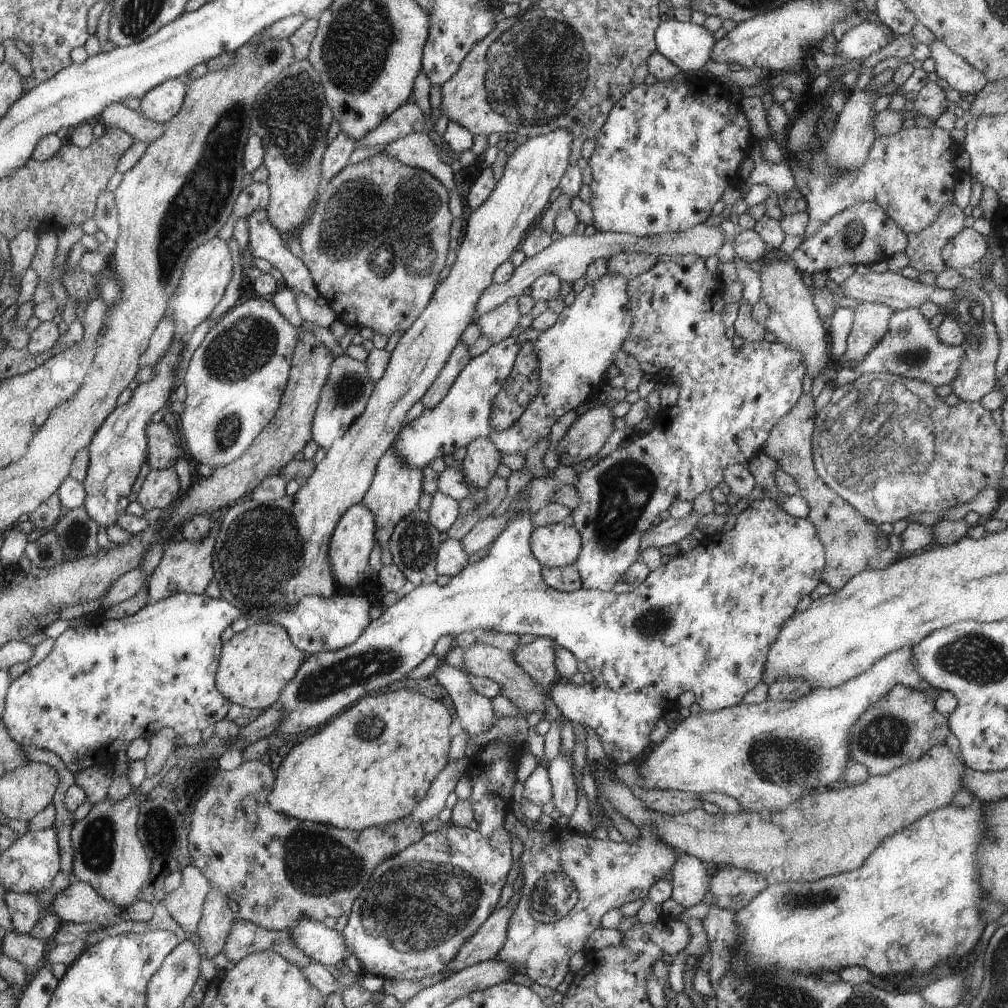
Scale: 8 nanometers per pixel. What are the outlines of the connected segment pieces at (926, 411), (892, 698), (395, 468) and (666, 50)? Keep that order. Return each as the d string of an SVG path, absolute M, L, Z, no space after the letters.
M862 373L850 384L833 390L830 402L816 414L816 432L813 433L813 459L816 463L818 474L846 502L858 508L866 519L869 519L870 522L877 523L878 526L884 522L894 524L894 522L898 522L902 518L909 518L911 514L913 515L915 513L944 513L947 509L958 504L966 504L972 501L972 498L976 498L976 494L980 490L984 490L984 488L994 488L996 491L1001 490L1000 480L1004 476L1002 470L1004 470L1004 465L1007 461L1007 454L1004 449L1002 429L1000 430L996 426L996 422L992 419L992 412L984 408L979 402L969 403L961 401L958 406L948 406L944 402L944 399L936 394L935 389L935 386L930 382L909 379L900 375L890 373Z
M894 686L853 725L849 733L851 761L866 766L869 776L884 776L902 765L920 760L933 746L944 744L951 733L949 715L940 714L934 703L935 698L926 692Z
M393 446L381 458L374 473L373 482L361 503L369 507L376 516L376 544L380 544L382 548L389 544L390 537L393 536L394 529L397 528L402 518L408 517L420 505L421 497L424 496L424 476L423 469L411 467L405 459L398 456L398 451L394 450Z
M666 17L656 32L657 52L680 70L699 70L710 60L716 39L703 25Z

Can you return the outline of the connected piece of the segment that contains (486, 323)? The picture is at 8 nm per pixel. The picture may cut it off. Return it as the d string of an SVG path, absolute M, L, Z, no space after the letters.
M512 297L506 299L498 308L484 314L482 318L478 318L475 323L480 326L481 334L493 345L512 334L512 330L518 326L518 318L518 297Z

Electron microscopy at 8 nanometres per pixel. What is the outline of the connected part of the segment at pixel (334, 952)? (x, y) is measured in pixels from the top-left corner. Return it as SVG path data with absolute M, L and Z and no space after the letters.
M304 918L294 930L289 930L294 944L312 961L338 969L351 954L344 936L328 928L322 921Z

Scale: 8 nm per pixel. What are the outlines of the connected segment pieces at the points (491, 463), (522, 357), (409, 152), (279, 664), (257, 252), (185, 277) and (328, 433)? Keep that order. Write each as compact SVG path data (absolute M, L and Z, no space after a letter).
M477 438L467 446L467 454L462 460L462 474L469 488L485 490L496 476L496 468L504 456L489 438Z
M524 342L512 372L493 401L492 425L496 432L510 428L540 392L538 358L530 342Z
M412 133L404 136L386 145L383 153L405 163L406 166L433 174L434 178L449 187L450 191L456 189L450 161L440 154L439 147L428 134Z
M250 621L248 628L234 633L222 649L217 689L232 704L263 711L281 700L285 686L296 676L303 661L304 651L292 641L285 627L269 621Z
M254 210L250 216L246 217L249 228L249 248L250 252L256 256L256 258L264 258L268 260L273 267L280 270L282 277L284 278L283 284L286 288L289 288L293 293L299 294L305 293L311 300L316 300L320 294L316 285L314 284L311 272L306 268L302 259L289 249L286 237L270 222L269 215L266 214L266 210Z
M217 236L193 250L185 265L177 292L173 294L173 298L169 301L167 313L175 324L173 342L176 342L178 338L188 338L194 332L194 329L210 316L210 312L222 300L224 288L232 278L232 264L234 262L232 262L228 242Z
M348 355L337 356L329 372L329 380L322 389L321 401L318 402L318 412L314 418L314 442L324 450L328 450L335 440L338 440L352 423L366 408L374 382L370 380L370 374L365 362L355 360Z

